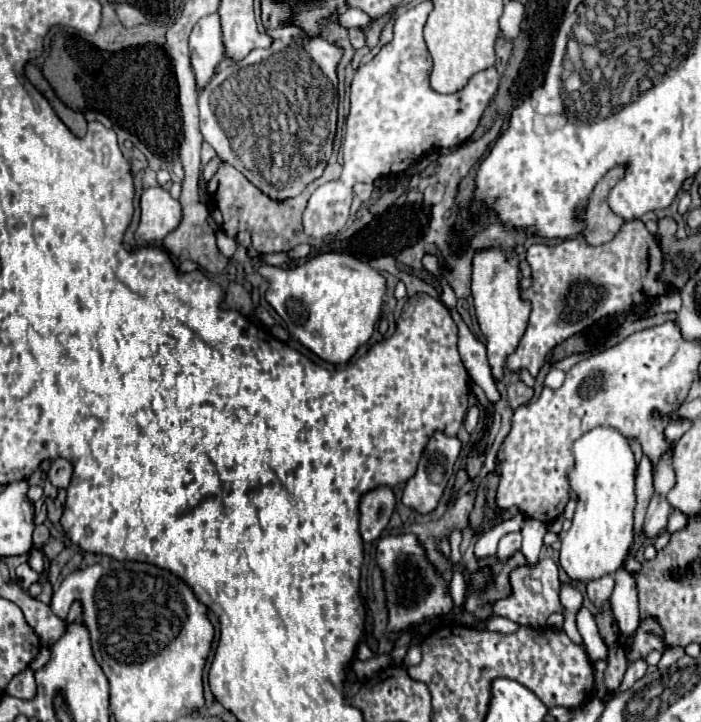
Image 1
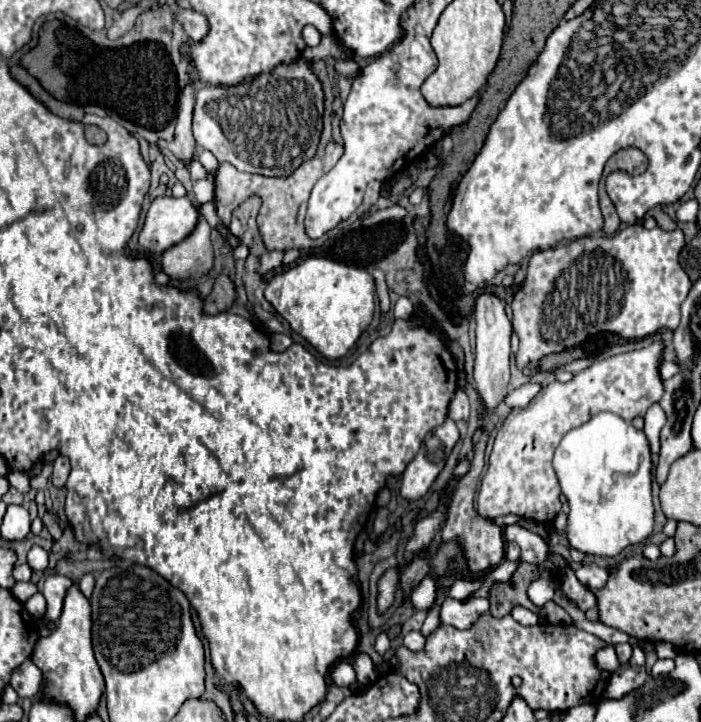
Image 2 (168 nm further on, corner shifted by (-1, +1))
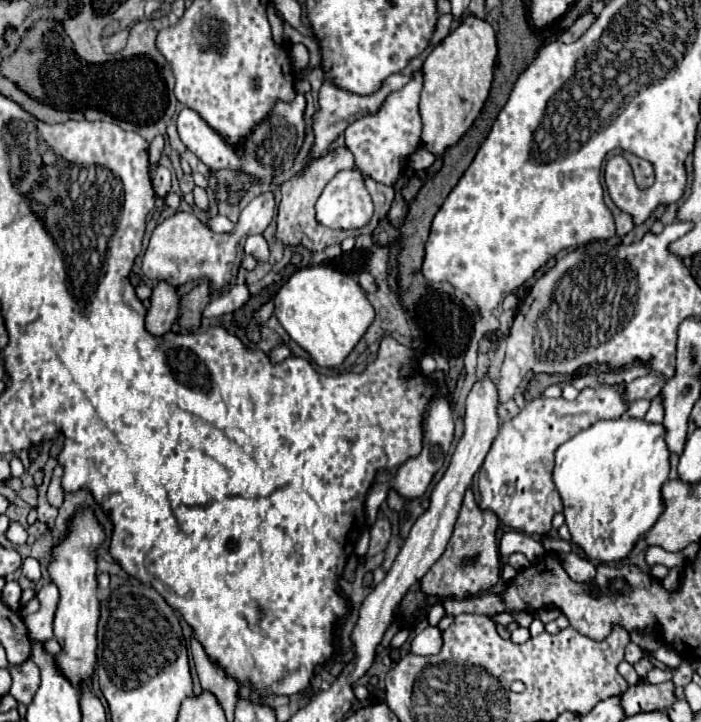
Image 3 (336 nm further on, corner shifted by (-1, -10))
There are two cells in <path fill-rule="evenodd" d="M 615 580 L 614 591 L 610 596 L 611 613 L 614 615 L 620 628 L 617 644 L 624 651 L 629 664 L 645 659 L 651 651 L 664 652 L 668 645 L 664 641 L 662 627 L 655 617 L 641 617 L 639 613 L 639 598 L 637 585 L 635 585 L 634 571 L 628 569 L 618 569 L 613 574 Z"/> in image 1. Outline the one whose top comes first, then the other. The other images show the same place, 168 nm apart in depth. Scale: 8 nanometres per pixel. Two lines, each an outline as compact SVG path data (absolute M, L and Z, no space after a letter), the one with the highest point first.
M621 567L614 572L613 577L615 586L610 596L611 613L618 623L620 632L626 638L631 638L641 618L635 573Z
M641 617L638 627L631 638L626 638L622 632L618 636L617 644L624 651L629 664L645 659L651 651L664 652L668 645L664 641L662 627L655 617Z

